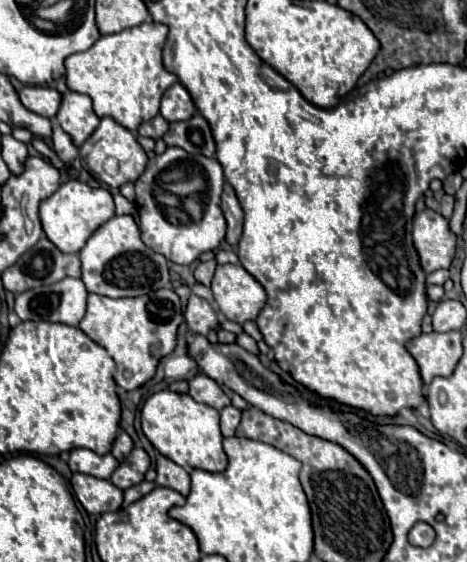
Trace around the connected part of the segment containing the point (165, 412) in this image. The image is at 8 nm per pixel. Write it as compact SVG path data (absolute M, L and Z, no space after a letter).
M161 390L149 396L141 408L141 428L163 456L183 468L201 468L207 472L223 472L227 468L227 456L221 448L219 412L207 404L195 402L189 394Z

